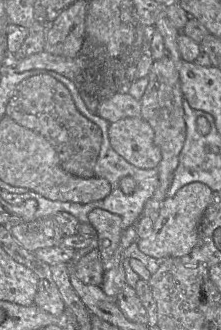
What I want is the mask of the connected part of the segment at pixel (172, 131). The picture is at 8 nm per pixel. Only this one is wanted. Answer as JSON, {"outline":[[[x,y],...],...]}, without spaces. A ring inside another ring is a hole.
{"outline":[[[167,16],[156,21],[154,28],[164,39],[164,55],[154,61],[148,78],[147,88],[140,99],[141,117],[147,121],[154,130],[155,144],[159,147],[162,160],[158,167],[159,186],[153,196],[146,202],[141,216],[155,217],[167,198],[167,192],[171,186],[175,171],[179,165],[180,154],[186,140],[186,123],[184,118],[184,96],[181,89],[179,70],[184,61],[178,50],[177,39],[179,31]]]}

